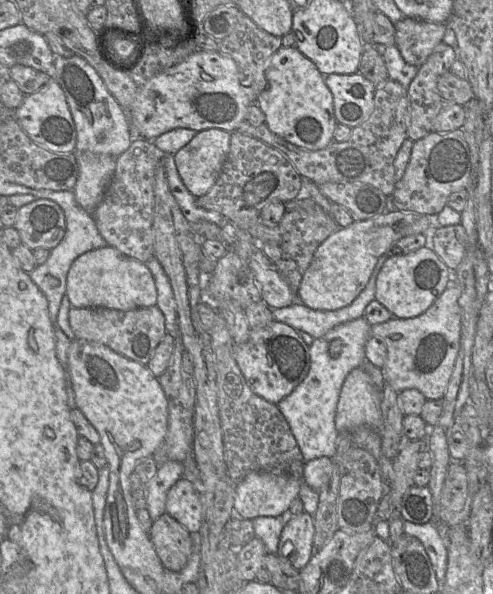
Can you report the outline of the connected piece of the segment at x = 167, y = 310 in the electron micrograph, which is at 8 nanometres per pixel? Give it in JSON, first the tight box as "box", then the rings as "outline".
{"box":[144,257,179,339],"outline":[[[155,257],[144,264],[151,271],[155,280],[157,289],[156,306],[165,317],[166,332],[175,339],[176,337],[179,337],[177,304],[170,280],[160,262]]]}

